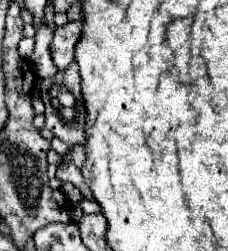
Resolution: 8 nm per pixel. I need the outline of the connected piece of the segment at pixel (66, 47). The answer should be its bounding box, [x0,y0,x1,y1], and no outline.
[50,22,82,70]

